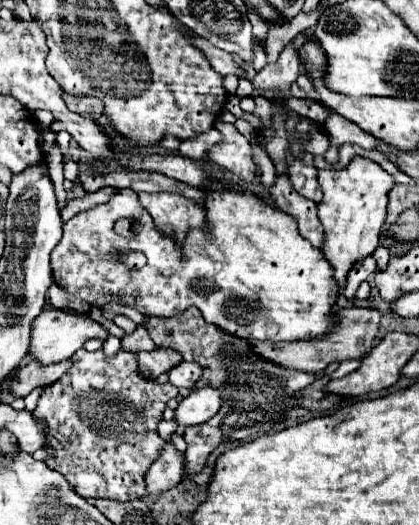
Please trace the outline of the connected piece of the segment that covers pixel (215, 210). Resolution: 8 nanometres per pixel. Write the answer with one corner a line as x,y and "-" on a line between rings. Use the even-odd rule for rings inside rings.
120,190
116,196
110,198
110,202
98,204
98,206
86,210
86,212
76,214
76,216
70,218
68,222
64,222
64,236
62,236
60,244
52,250
52,276
54,276
54,282
56,282
58,286
62,286
64,290
68,290
70,294
78,296
80,300
84,300
84,302
88,302
88,304
92,304
92,306
98,306
98,308
104,306
104,302
108,300
110,294
118,294
126,304
130,304
130,306
134,306
136,310
140,310
142,314
150,314
150,316
172,316
172,314
178,314
178,312
186,310
188,306
198,306
200,312
202,312
202,316
206,318
206,322
216,324
216,326
220,326
222,330
226,330
226,332
230,332
230,334
236,334
236,336
240,336
240,338
248,338
248,340
286,340
286,342
298,342
298,340
306,340
306,338
320,338
322,334
328,332
330,326
334,326
336,314
332,314
332,306
336,304
336,300
338,300
338,296
340,296
340,286
338,286
338,282
336,282
336,278
334,278
334,270
332,270
332,266
328,264
328,260
324,258
322,250
314,248
308,240
304,240
304,238
298,234
298,226
296,226
294,218
290,218
286,212
282,212
282,210
278,210
278,208
274,208
274,206
268,206
266,202
258,200
256,196
252,196
252,194
248,194
248,192
238,192
238,190
212,190
212,192
208,194
208,198
206,198
204,208
206,208
206,220
208,220
206,230
194,230
194,228
192,228
190,234
188,234
188,238
186,238
186,242
184,242
184,246
182,246
182,248
176,248
174,242
172,242
172,238
162,236
162,234
156,230
156,226
154,226
150,214
140,206
136,192
134,192
134,190
-
124,216
126,216
126,218
138,220
140,230
138,230
138,236
132,238
132,240
126,240
126,238
122,238
122,236
118,236
118,234
114,232
114,220
124,218
-
116,250
118,250
118,252
140,250
140,252
146,254
148,264
146,264
142,270
130,270
130,268
126,268
122,262
118,262
118,260
112,258
112,254
114,254

